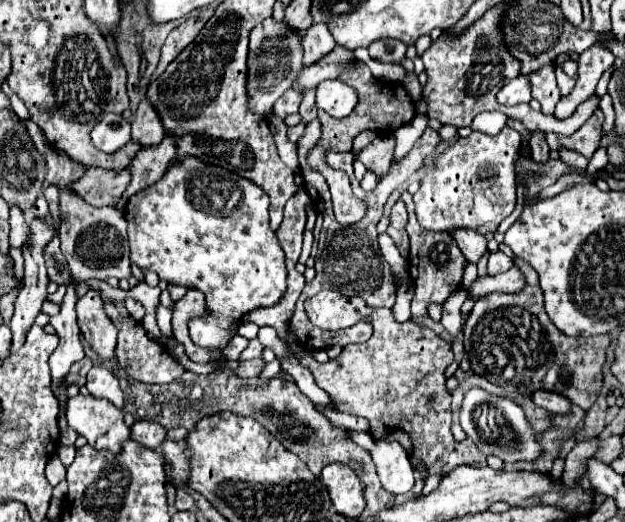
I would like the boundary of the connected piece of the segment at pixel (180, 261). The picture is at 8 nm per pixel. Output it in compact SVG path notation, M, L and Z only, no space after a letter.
M187 157L185 161L175 159L161 181L129 199L125 219L129 223L131 261L137 267L155 271L167 283L195 287L205 293L205 313L189 323L189 337L203 349L223 349L235 337L237 329L233 325L245 313L275 305L277 297L285 293L285 253L269 225L269 195L249 179L197 161L195 157Z

